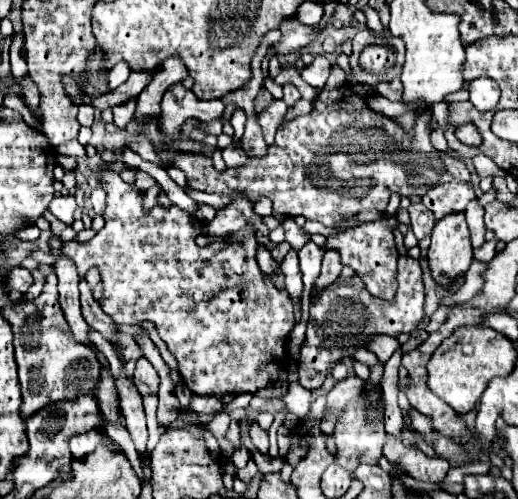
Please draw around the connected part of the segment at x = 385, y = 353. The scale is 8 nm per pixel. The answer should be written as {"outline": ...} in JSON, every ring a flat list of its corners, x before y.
{"outline":[[376,336,370,342,370,350,376,352,380,362,386,362,398,348,400,348,400,342,396,338,392,338,392,336]]}

